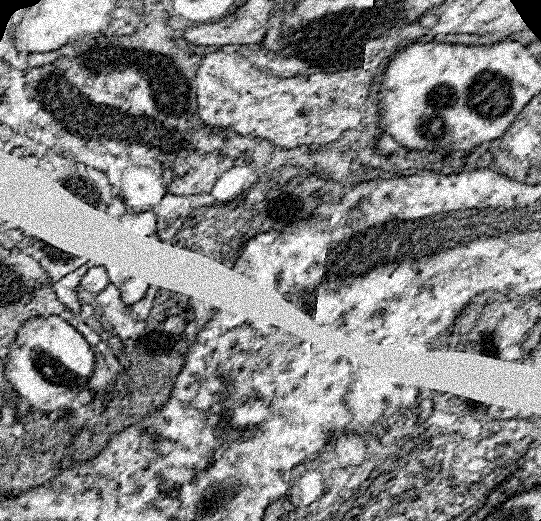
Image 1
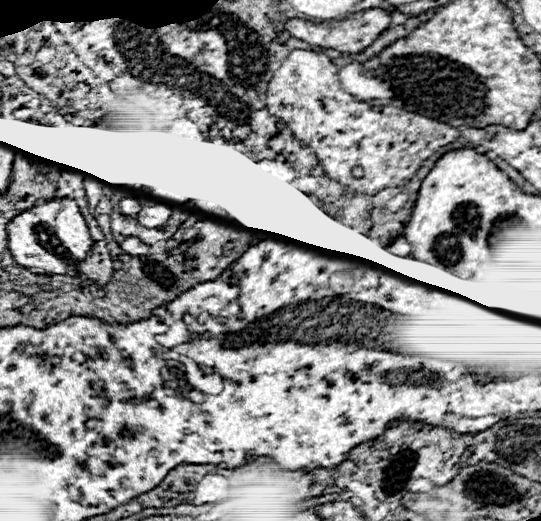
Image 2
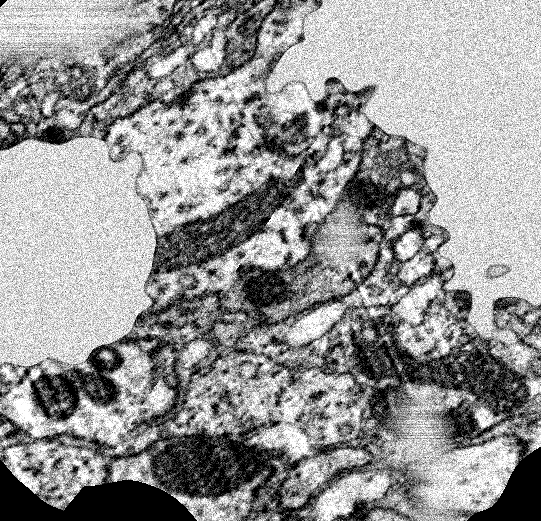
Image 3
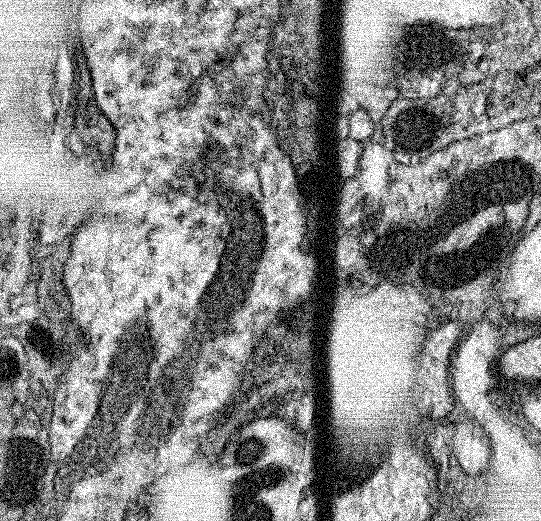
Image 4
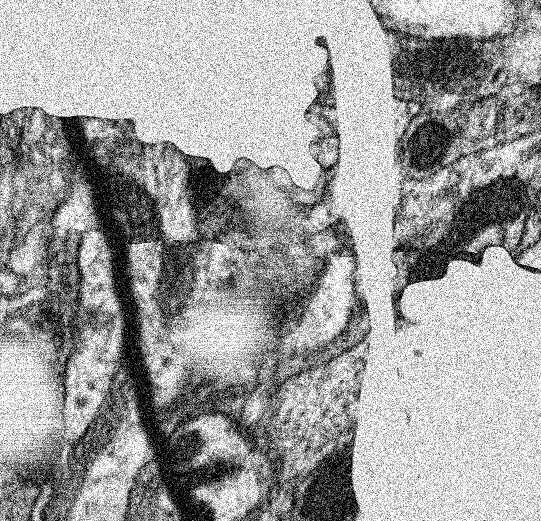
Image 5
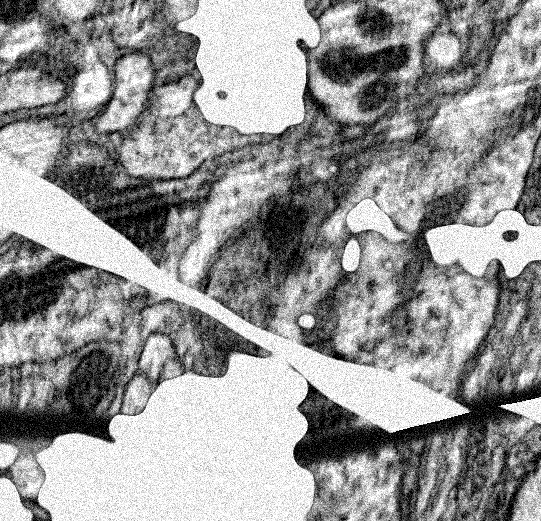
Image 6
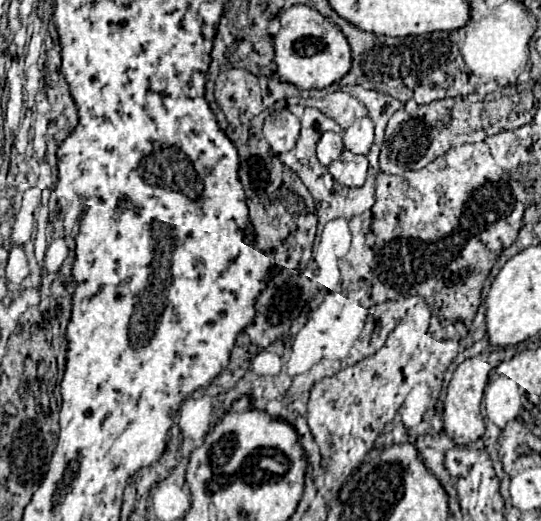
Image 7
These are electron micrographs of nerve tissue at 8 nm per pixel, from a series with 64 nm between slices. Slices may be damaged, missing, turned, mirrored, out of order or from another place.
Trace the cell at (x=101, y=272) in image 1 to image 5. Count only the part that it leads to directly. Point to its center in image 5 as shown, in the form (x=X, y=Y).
(x=329, y=154)

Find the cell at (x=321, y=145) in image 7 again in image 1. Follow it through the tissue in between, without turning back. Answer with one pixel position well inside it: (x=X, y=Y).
(x=131, y=291)

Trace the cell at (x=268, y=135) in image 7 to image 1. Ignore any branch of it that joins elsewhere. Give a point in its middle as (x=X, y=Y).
(x=114, y=307)

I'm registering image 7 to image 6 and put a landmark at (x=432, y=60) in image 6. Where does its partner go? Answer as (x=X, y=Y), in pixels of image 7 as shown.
(x=180, y=491)

